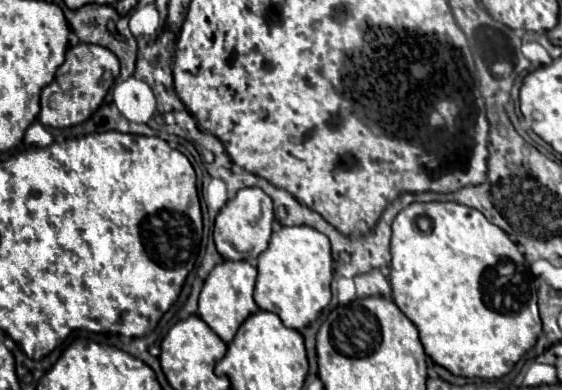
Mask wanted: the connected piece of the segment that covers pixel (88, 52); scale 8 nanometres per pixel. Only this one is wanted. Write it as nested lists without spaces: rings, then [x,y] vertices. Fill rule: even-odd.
[[[75,44],[75,46],[71,46],[65,54],[65,62],[59,66],[59,70],[55,74],[55,80],[47,88],[43,88],[43,92],[41,92],[39,122],[43,126],[51,126],[51,128],[69,128],[69,126],[85,122],[101,106],[107,90],[113,86],[117,76],[119,76],[119,60],[113,52],[107,52],[107,48],[99,48],[97,44]]]

